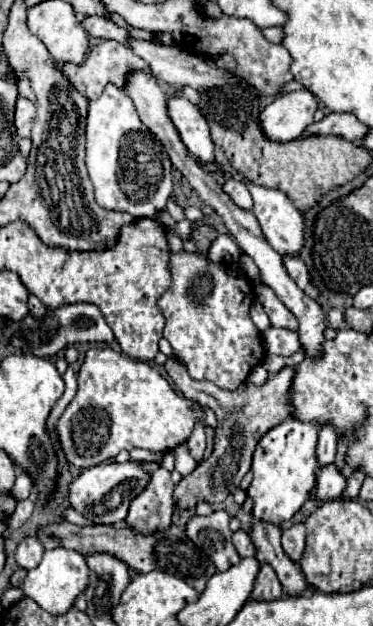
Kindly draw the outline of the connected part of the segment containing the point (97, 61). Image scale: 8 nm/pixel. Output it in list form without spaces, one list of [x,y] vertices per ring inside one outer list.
[[[103,41],[93,47],[81,65],[63,65],[63,73],[87,99],[97,99],[107,83],[123,87],[125,75],[133,69],[147,71],[147,65],[127,45],[117,41]]]

